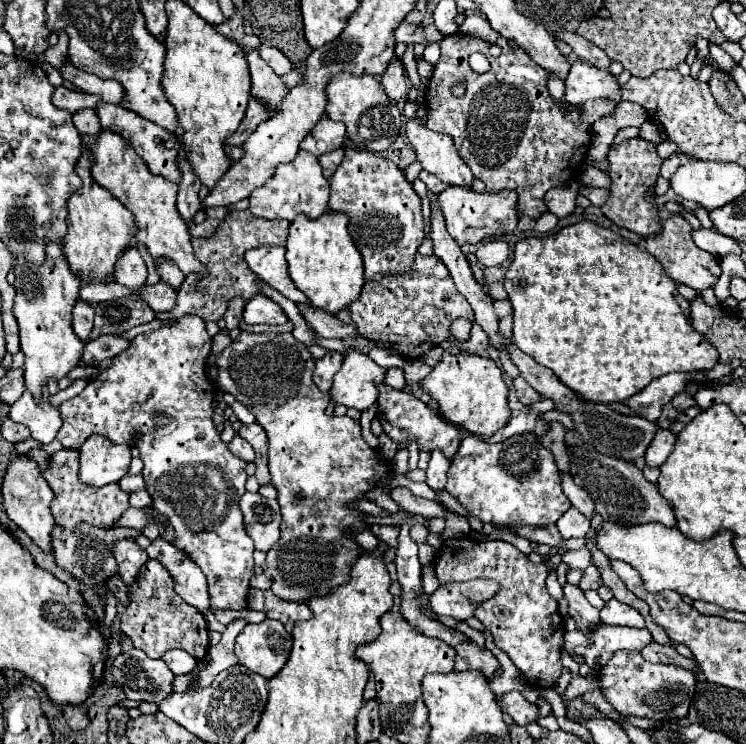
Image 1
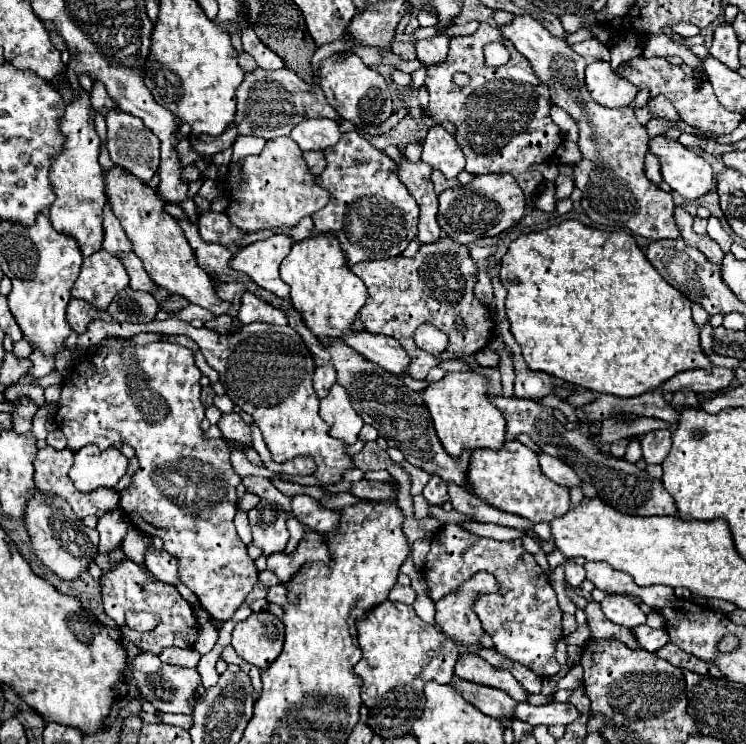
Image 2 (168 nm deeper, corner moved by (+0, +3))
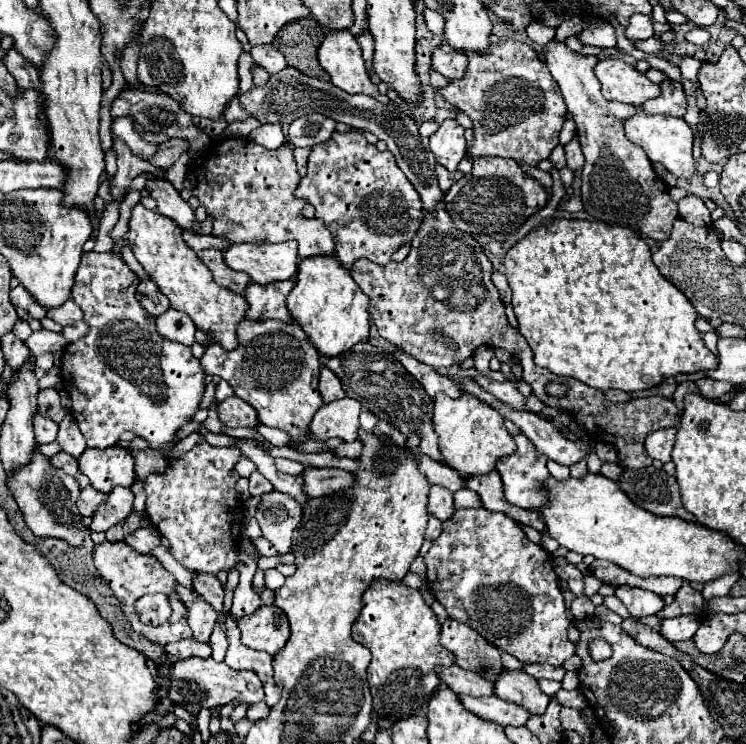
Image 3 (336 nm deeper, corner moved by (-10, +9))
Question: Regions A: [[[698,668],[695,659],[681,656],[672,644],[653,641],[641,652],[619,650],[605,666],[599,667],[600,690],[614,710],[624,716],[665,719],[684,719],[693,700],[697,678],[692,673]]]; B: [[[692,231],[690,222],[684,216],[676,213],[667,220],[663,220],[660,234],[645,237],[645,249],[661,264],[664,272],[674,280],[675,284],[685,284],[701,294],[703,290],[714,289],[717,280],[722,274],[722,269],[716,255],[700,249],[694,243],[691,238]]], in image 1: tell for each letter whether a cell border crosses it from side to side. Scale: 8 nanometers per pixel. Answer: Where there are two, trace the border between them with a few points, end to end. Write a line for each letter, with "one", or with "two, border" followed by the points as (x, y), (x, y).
A: two, border (640, 652), (648, 661), (672, 663), (684, 667), (691, 672)
B: one

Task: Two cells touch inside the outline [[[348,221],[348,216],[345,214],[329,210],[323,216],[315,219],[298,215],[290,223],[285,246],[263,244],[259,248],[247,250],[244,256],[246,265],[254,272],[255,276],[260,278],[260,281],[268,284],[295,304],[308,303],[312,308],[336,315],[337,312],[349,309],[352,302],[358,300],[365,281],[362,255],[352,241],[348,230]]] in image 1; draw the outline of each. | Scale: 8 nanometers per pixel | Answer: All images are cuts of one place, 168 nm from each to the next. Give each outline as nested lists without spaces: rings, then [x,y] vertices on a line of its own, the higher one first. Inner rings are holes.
[[[329,210],[315,219],[298,215],[290,223],[285,244],[288,274],[294,286],[304,293],[312,308],[333,315],[358,300],[365,281],[362,255],[352,241],[348,221],[345,214]]]
[[[263,244],[259,248],[247,250],[244,260],[260,281],[268,284],[297,305],[306,304],[308,298],[294,286],[290,279],[285,255],[285,246]]]

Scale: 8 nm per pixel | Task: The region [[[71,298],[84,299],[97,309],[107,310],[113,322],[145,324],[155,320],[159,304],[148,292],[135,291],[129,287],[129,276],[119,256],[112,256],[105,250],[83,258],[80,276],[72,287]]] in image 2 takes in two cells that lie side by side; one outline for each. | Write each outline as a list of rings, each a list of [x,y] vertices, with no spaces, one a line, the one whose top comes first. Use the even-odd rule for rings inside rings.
[[[105,250],[93,253],[91,257],[83,258],[80,276],[76,278],[72,287],[71,298],[84,299],[97,309],[107,310],[115,295],[129,286],[129,276],[119,256],[112,256]]]
[[[129,286],[115,295],[107,307],[113,322],[145,324],[155,320],[159,304],[148,292],[135,291]]]

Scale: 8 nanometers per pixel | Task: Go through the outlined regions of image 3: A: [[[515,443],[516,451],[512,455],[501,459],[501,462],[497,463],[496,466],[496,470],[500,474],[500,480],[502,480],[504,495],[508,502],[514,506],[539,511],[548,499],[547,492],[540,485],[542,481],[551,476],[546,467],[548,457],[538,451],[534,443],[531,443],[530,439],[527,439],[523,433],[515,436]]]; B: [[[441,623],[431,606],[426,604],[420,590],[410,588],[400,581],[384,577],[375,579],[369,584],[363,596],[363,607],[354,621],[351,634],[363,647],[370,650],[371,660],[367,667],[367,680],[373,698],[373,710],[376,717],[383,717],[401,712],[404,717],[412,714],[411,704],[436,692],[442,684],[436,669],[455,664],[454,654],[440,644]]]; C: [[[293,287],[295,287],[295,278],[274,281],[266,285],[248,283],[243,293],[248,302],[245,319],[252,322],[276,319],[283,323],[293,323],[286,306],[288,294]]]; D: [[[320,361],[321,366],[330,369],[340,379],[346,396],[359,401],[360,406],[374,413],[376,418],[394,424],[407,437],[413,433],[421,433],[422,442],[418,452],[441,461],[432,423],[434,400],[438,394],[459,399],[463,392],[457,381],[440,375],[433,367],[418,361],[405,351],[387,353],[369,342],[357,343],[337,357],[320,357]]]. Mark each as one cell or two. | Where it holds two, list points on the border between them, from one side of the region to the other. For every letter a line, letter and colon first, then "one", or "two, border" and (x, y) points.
A: one
B: one
C: one
D: two, border (392, 354), (412, 377), (433, 400)

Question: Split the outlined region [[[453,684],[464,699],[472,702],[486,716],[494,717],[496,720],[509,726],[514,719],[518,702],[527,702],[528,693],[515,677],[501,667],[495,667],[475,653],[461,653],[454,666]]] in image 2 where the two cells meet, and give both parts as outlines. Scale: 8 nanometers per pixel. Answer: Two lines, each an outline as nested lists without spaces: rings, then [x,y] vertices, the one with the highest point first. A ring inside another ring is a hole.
[[[461,653],[454,666],[454,677],[479,685],[506,691],[515,701],[527,702],[528,693],[515,677],[501,667],[495,667],[475,653]]]
[[[454,679],[453,684],[464,699],[472,702],[486,716],[494,717],[506,726],[511,724],[519,701],[515,701],[506,691],[464,679]]]

